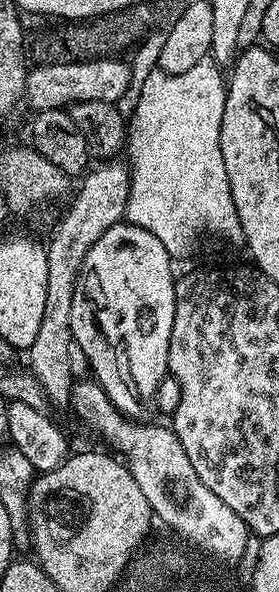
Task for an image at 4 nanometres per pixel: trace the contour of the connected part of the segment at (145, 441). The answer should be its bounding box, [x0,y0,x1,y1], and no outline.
[68,378,251,562]

